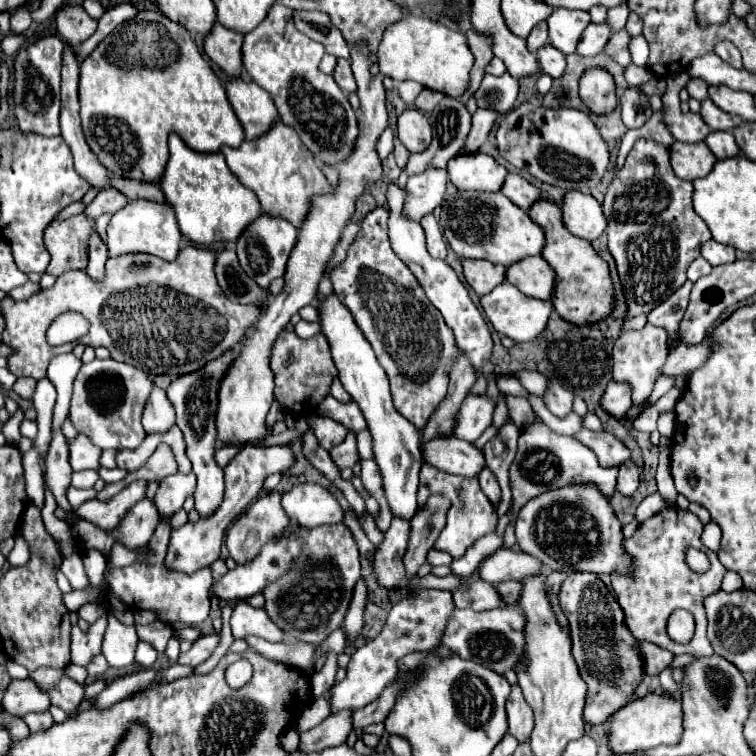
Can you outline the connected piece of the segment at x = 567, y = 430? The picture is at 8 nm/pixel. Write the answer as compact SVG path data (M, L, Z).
M530 397L528 399L530 403L532 403L532 407L534 407L534 411L536 411L536 415L544 421L544 425L548 425L554 433L558 433L558 435L574 435L574 433L578 433L584 425L582 425L582 417L580 415L576 415L576 413L570 413L570 417L566 417L566 419L558 419L558 417L554 417L548 409L546 409L546 405L544 405L544 401L540 399L540 397Z

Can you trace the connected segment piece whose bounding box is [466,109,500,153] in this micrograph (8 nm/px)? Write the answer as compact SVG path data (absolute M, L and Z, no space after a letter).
M476 109L476 113L472 115L472 133L468 135L468 141L466 141L466 149L470 153L478 151L478 147L488 139L488 133L498 117L500 113L494 109Z

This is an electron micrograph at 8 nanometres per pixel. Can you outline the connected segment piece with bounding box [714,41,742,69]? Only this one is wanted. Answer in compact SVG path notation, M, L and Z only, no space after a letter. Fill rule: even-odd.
M720 41L720 45L716 45L714 49L726 63L730 63L734 69L742 69L742 57L740 57L740 51L728 43L728 41Z

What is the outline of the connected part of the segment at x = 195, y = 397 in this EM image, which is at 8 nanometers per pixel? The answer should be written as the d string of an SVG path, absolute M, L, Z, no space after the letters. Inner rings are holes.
M236 351L224 353L222 359L216 359L204 369L198 369L196 373L188 373L184 377L178 377L170 383L166 395L176 407L176 425L182 429L186 439L186 455L192 461L192 471L198 477L198 485L194 491L194 509L200 513L200 517L210 517L224 499L224 473L214 461L214 439L216 439L216 427L214 427L214 415L216 415L216 389L220 383L220 377L224 377L224 369L232 363L232 357L236 357Z

